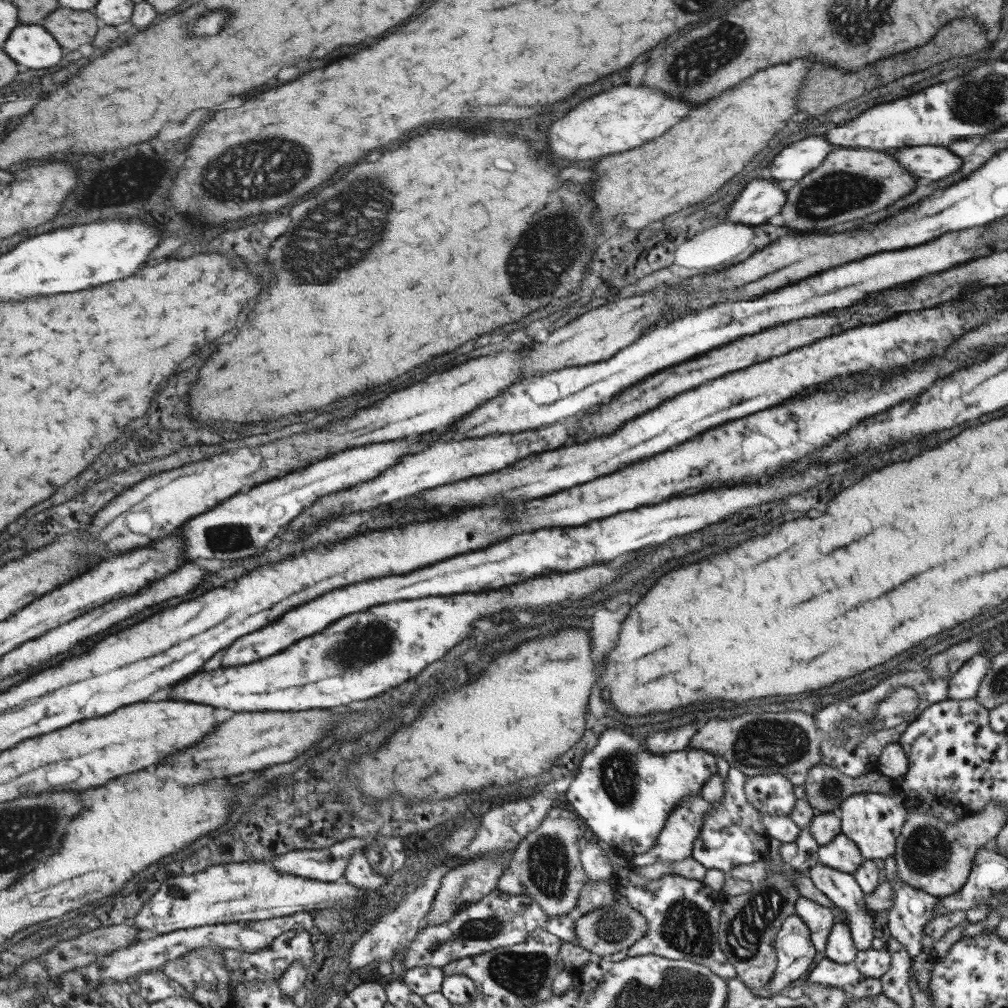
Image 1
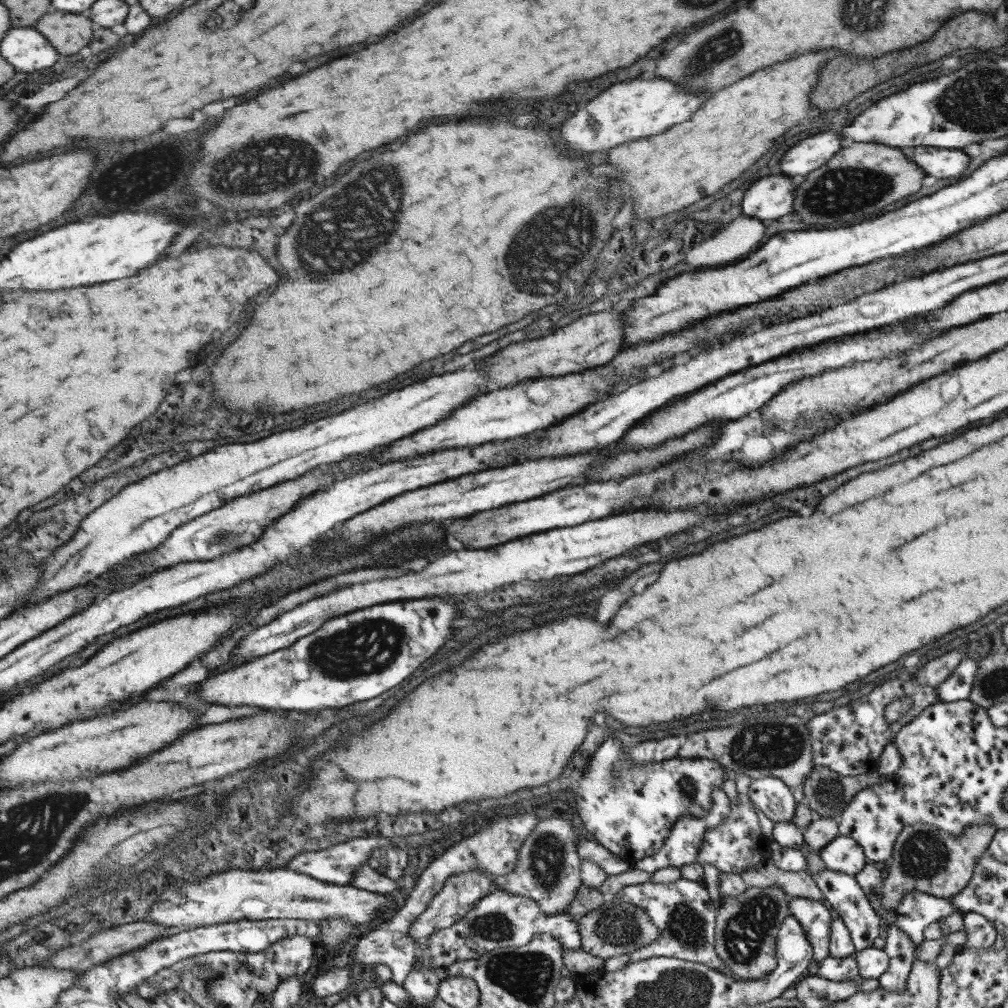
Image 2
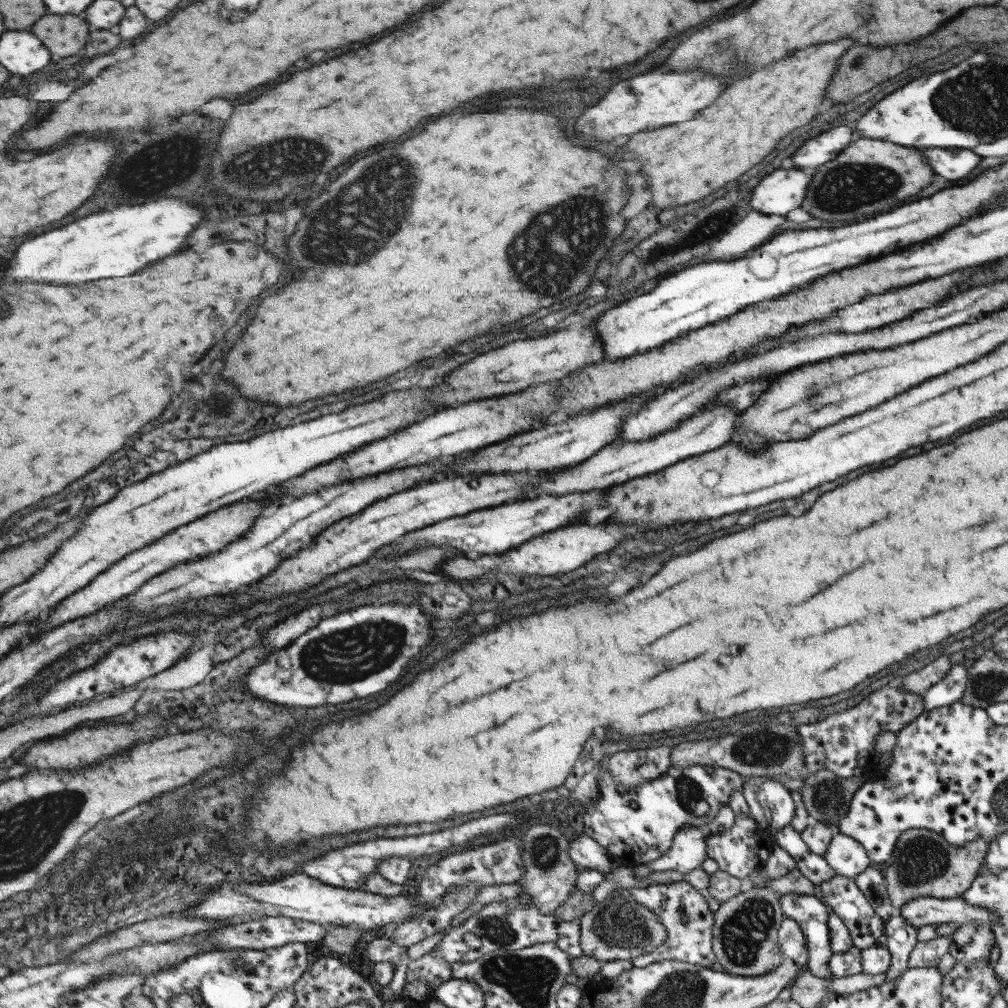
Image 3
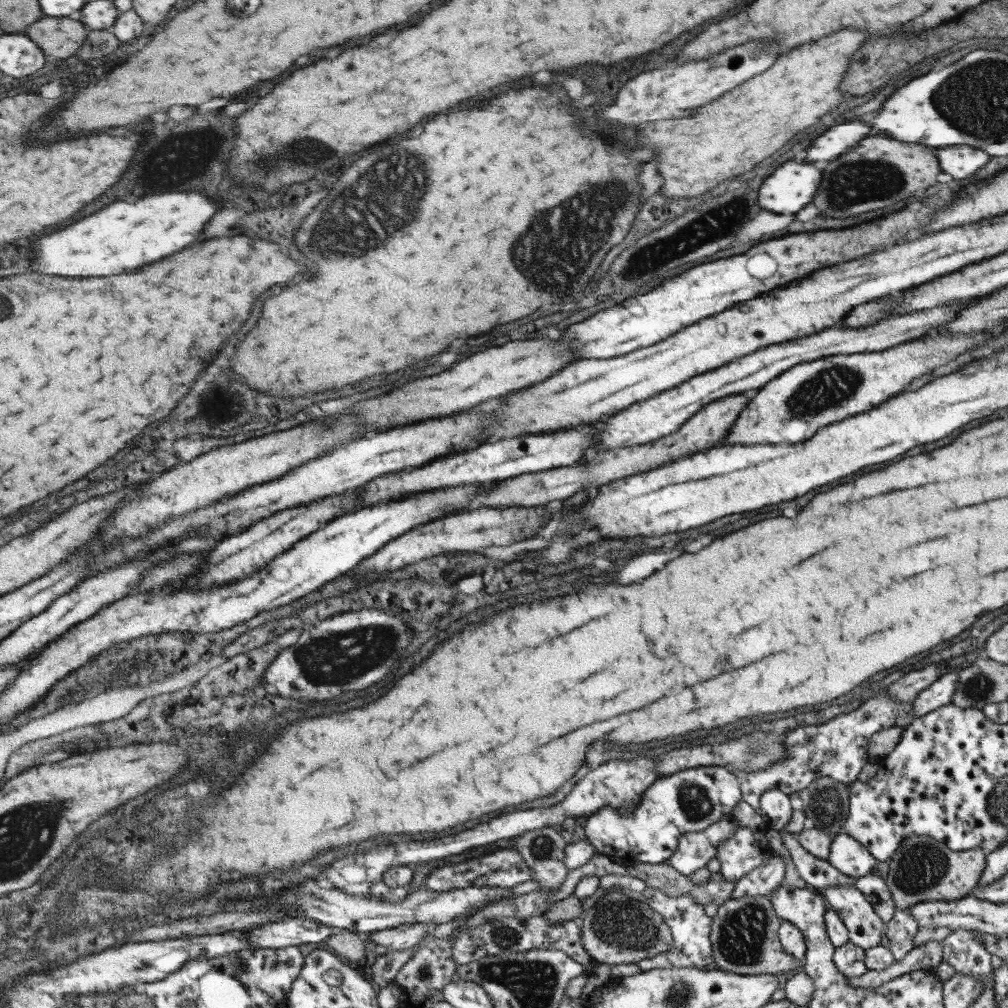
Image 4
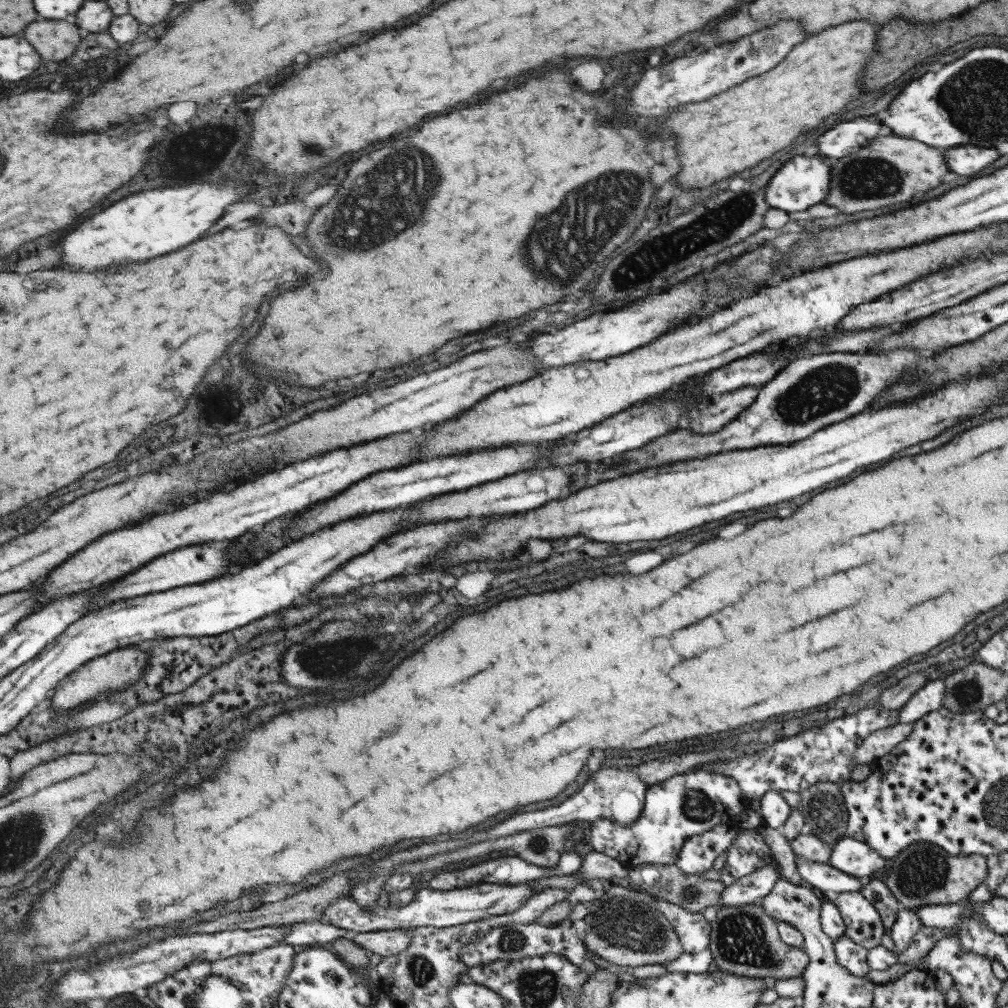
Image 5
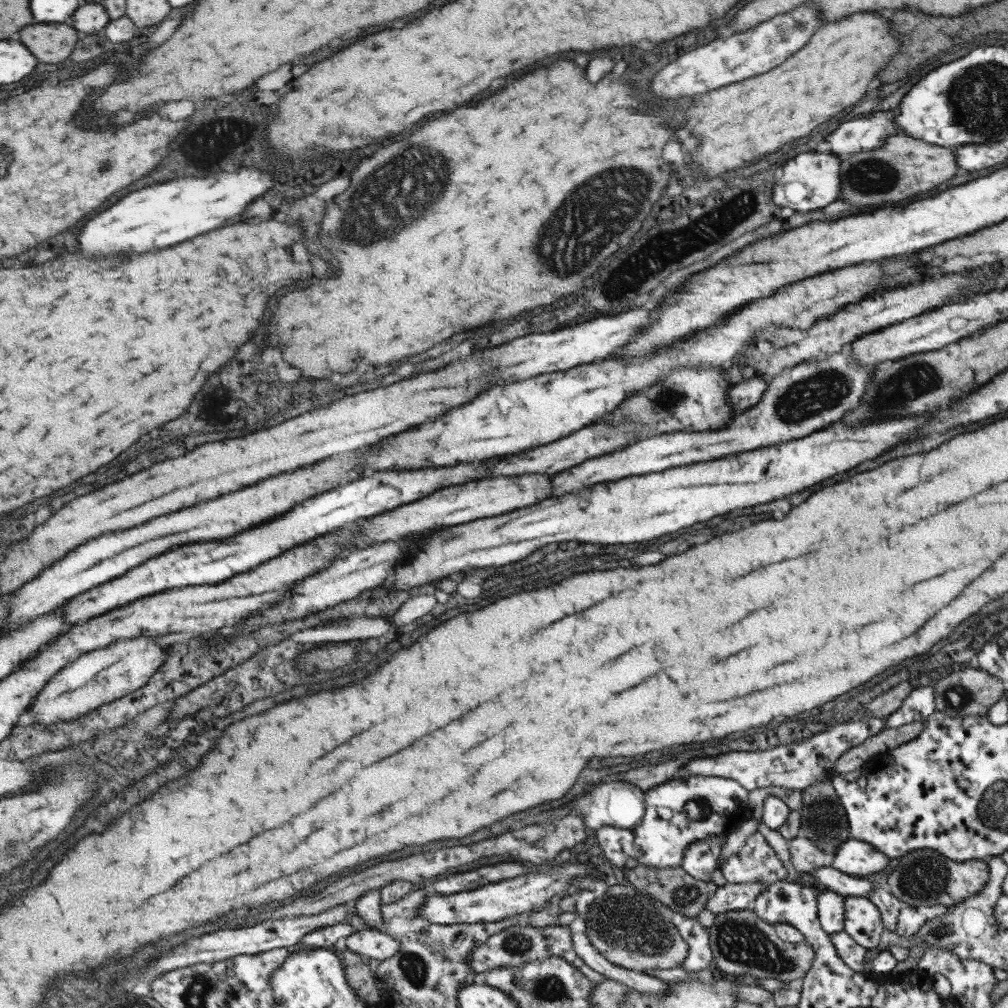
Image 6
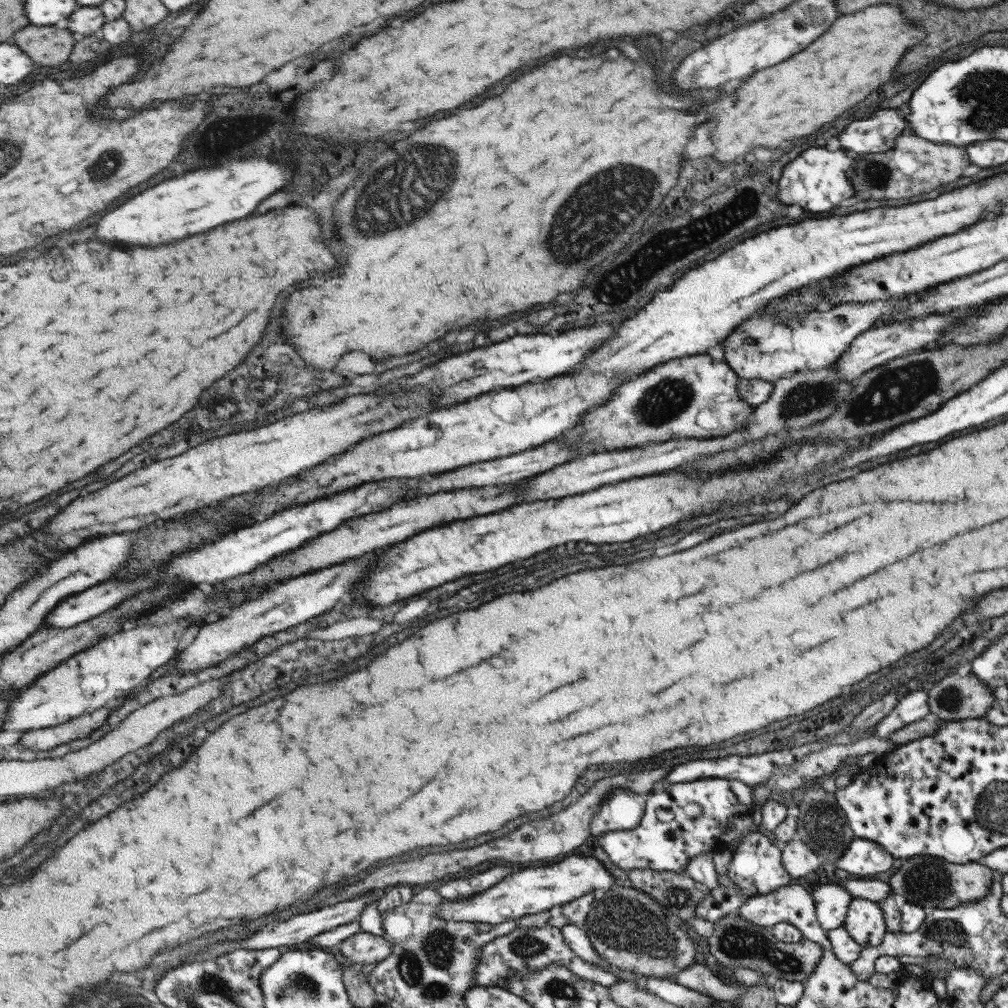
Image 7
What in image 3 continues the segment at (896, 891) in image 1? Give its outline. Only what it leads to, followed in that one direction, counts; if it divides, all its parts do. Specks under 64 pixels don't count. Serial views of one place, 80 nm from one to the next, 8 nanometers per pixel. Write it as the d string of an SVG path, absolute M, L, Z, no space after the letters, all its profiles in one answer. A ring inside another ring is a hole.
M921 896L906 902L896 913L915 930L927 924L949 924L949 922L953 922L955 926L970 922L987 924L991 929L992 922L999 922L995 913L979 905L967 904L962 897L939 899Z

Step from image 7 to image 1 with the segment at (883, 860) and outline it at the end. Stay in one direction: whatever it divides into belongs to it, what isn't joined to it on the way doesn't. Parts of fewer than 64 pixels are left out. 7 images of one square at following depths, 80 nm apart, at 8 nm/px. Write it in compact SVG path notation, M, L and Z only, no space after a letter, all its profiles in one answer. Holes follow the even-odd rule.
M844 834L835 835L827 844L818 846L818 864L852 874L862 864L857 845Z

